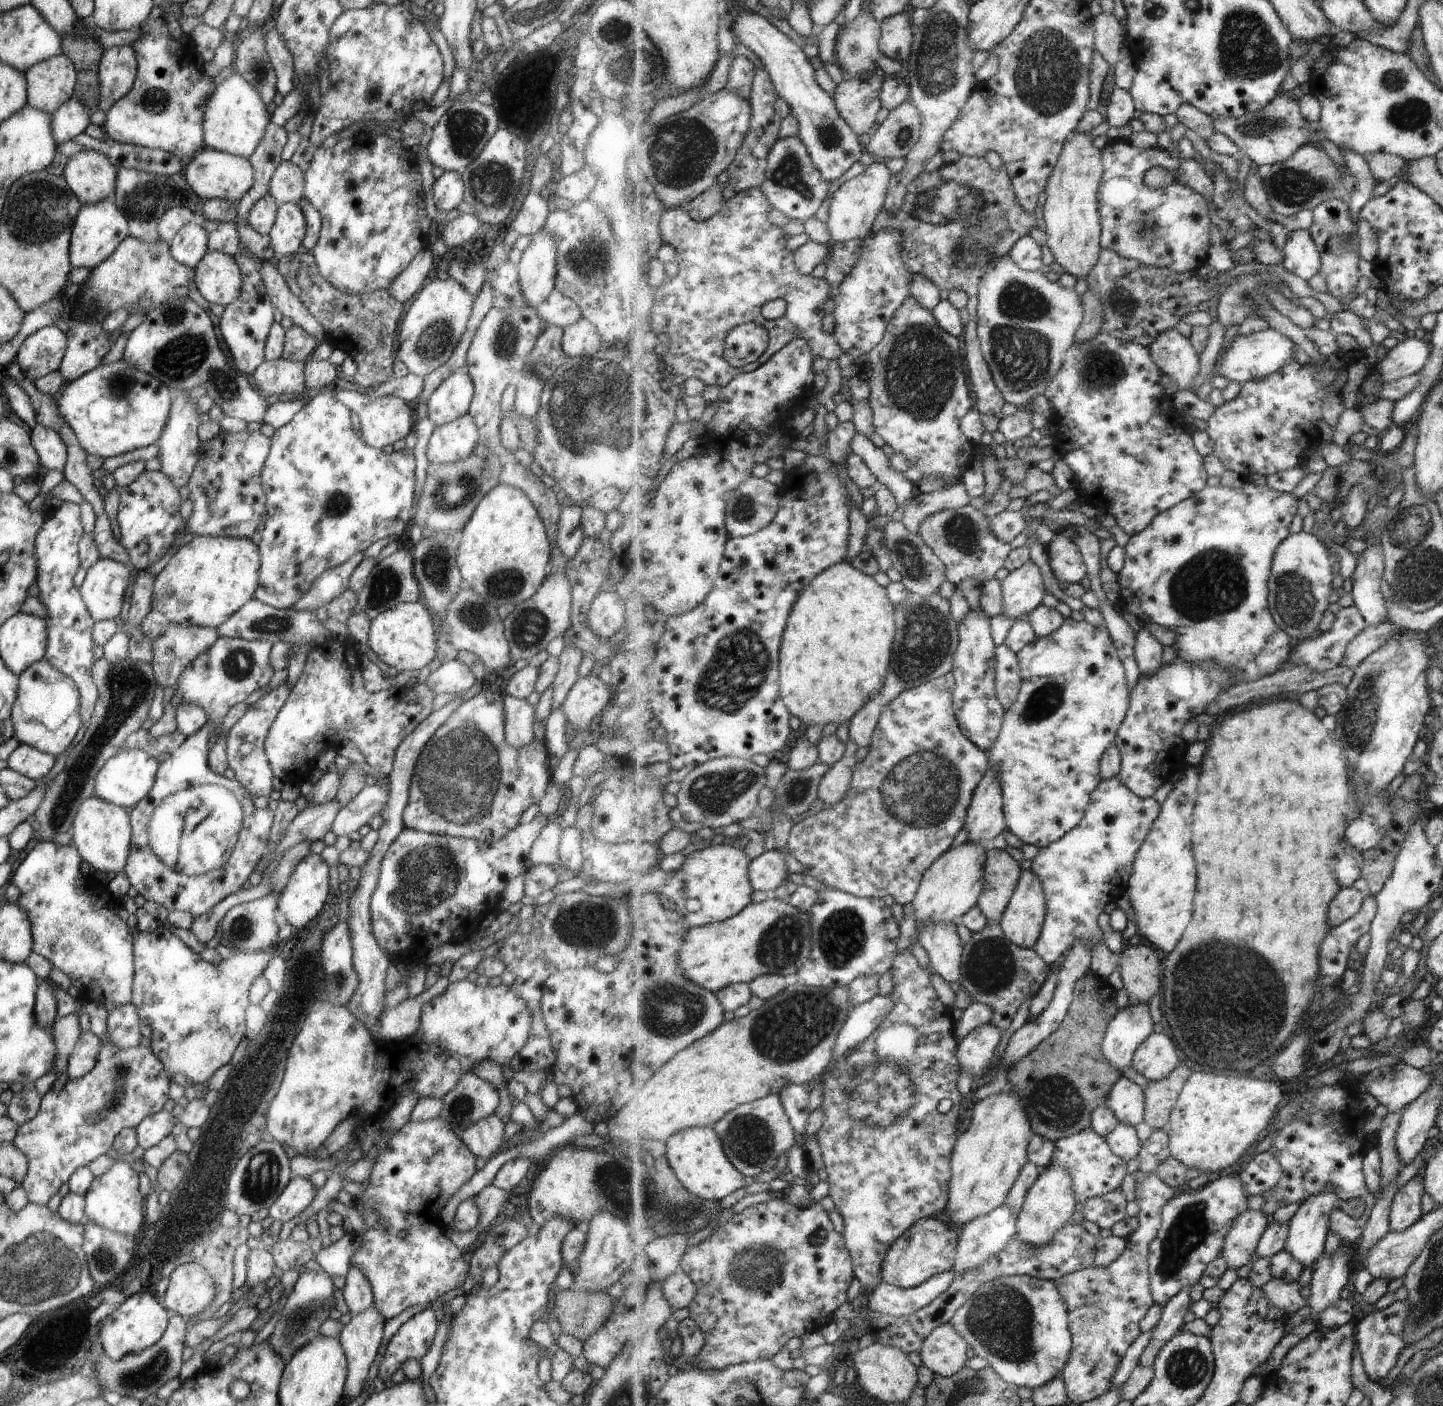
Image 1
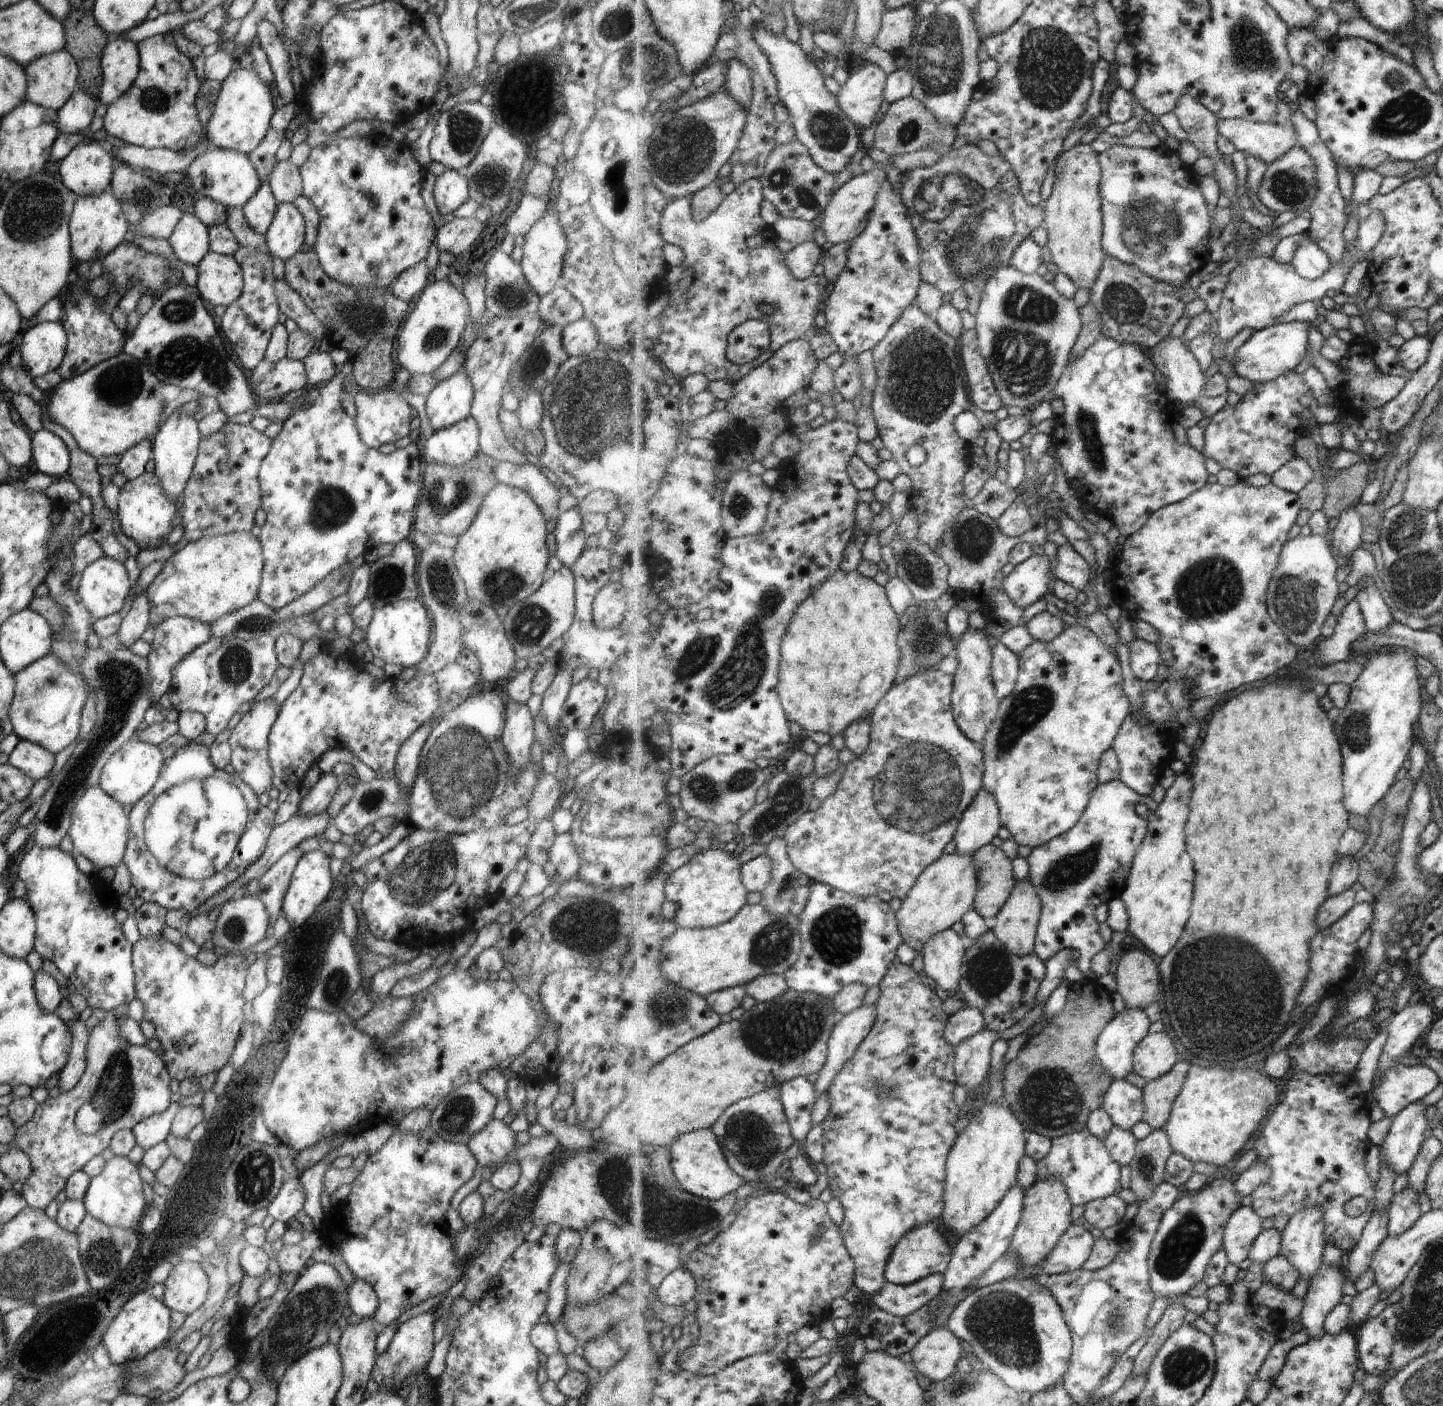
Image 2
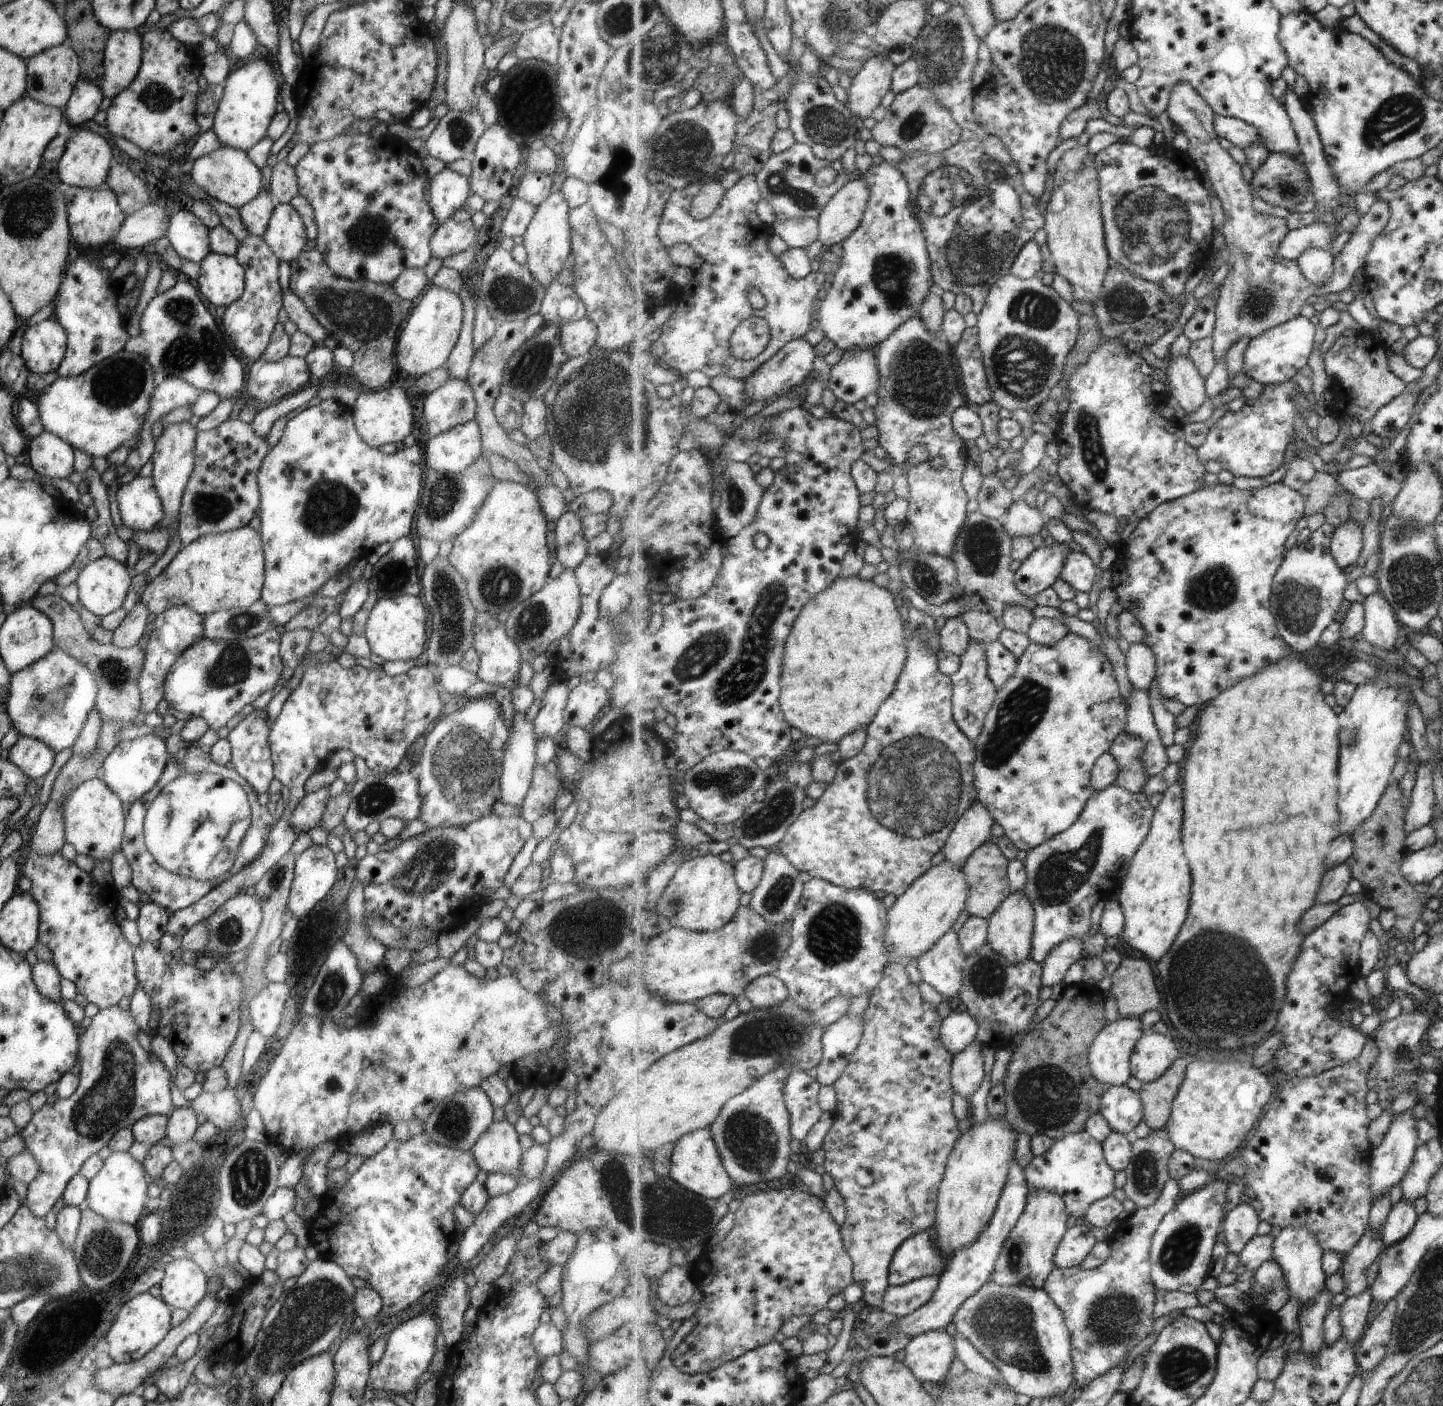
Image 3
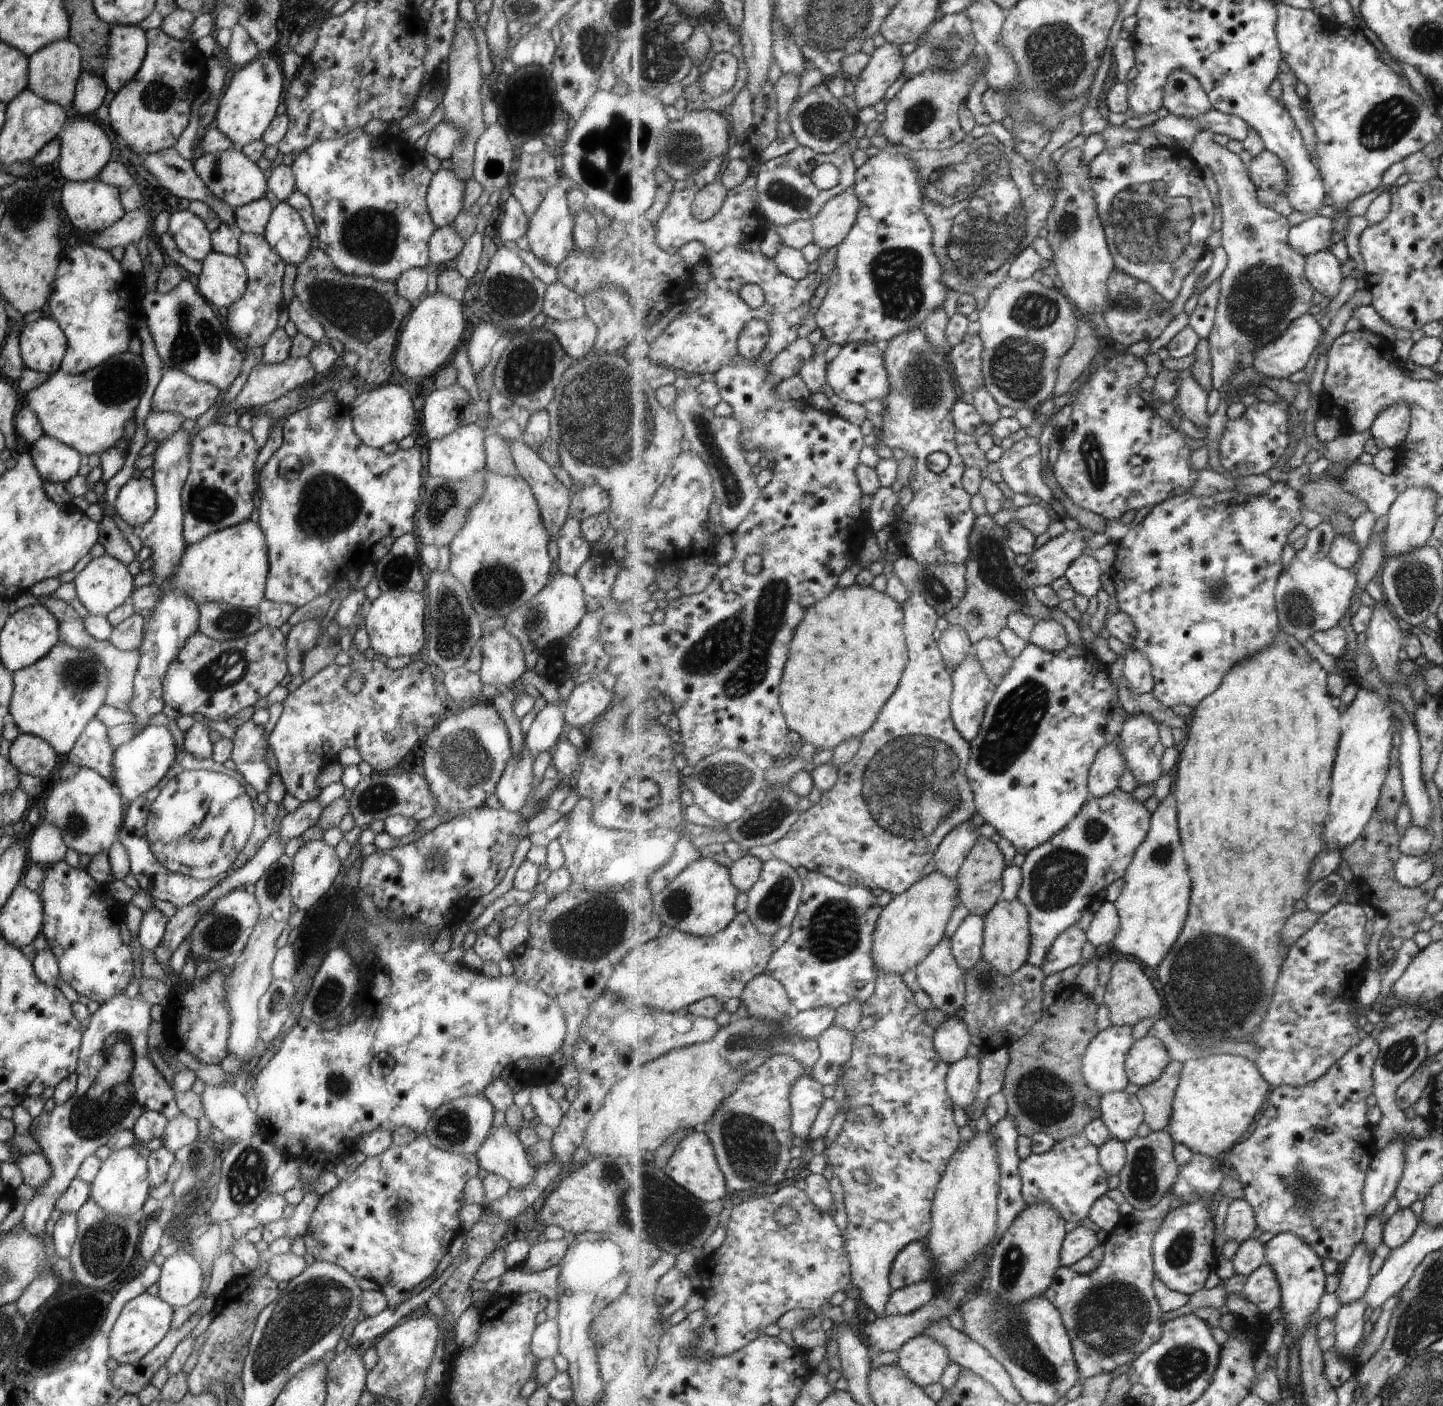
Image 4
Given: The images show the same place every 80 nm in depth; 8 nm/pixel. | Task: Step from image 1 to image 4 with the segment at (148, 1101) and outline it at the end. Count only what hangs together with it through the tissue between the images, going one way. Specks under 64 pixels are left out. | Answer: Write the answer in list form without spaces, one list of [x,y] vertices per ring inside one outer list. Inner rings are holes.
[[[142,977],[138,992],[133,998],[126,998],[123,992],[112,996],[107,1002],[101,1003],[97,1010],[90,1014],[89,1023],[82,1032],[78,1050],[78,1061],[74,1073],[76,1074],[76,1089],[71,1098],[65,1103],[55,1105],[50,1113],[42,1111],[32,1118],[27,1136],[37,1142],[39,1152],[51,1167],[51,1174],[35,1189],[35,1194],[26,1202],[21,1222],[24,1229],[34,1235],[44,1237],[44,1224],[53,1210],[57,1197],[69,1186],[76,1176],[81,1161],[93,1155],[96,1148],[105,1145],[114,1132],[130,1129],[135,1119],[143,1111],[155,1111],[165,1118],[173,1118],[180,1110],[177,1108],[173,1091],[163,1075],[155,1068],[148,1057],[147,1027],[151,1022],[149,1008],[153,1004],[164,1004],[164,998],[169,994],[169,985],[160,980]]]

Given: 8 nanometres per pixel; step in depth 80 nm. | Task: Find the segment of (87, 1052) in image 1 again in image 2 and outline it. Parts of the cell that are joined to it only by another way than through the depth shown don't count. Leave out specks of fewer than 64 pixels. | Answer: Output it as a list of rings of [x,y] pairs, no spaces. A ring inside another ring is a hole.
[[[75,1020],[70,1033],[72,1039],[70,1042],[67,1060],[63,1068],[58,1072],[58,1087],[61,1091],[69,1090],[80,1079],[86,1064],[86,1044],[88,1039],[88,1030],[84,1027],[84,1022]]]

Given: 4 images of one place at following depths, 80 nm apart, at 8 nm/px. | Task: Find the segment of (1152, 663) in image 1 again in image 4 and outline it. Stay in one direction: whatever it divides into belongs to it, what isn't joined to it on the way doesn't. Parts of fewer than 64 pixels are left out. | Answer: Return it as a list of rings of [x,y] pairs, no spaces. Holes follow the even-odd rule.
[[[1135,648],[1128,651],[1123,657],[1123,674],[1127,677],[1130,689],[1140,695],[1153,692],[1155,684],[1154,664],[1151,664],[1150,658]]]

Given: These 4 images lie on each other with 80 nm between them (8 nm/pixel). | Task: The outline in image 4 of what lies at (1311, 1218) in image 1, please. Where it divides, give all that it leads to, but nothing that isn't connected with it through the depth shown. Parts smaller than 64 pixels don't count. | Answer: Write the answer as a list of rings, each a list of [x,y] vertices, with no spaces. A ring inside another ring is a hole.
[[[1294,1232],[1275,1235],[1267,1242],[1266,1251],[1267,1262],[1273,1267],[1280,1282],[1283,1295],[1281,1309],[1285,1310],[1287,1314],[1286,1320],[1290,1324],[1291,1330],[1295,1330],[1296,1336],[1299,1337],[1298,1346],[1300,1346],[1300,1340],[1304,1337],[1304,1330],[1310,1325],[1310,1318],[1317,1313],[1316,1310],[1319,1308],[1319,1302],[1321,1302],[1323,1294],[1327,1293],[1327,1290],[1325,1290],[1326,1272],[1323,1259],[1308,1240],[1305,1240],[1301,1235]]]

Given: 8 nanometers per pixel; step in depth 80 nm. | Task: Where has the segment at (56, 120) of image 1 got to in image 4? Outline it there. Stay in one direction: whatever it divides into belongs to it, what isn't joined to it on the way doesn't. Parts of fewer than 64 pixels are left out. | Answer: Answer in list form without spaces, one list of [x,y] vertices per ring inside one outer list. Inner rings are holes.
[[[81,71],[78,74],[72,98],[72,108],[81,117],[93,117],[95,110],[101,106],[103,96],[107,94],[103,77]]]

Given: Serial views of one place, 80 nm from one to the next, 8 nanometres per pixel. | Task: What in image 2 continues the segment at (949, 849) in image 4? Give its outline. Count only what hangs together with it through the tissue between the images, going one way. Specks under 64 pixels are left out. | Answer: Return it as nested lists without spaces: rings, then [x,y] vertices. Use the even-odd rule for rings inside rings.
[[[982,787],[959,823],[954,836],[955,853],[974,855],[985,845],[991,845],[1001,826],[998,800],[991,791]]]

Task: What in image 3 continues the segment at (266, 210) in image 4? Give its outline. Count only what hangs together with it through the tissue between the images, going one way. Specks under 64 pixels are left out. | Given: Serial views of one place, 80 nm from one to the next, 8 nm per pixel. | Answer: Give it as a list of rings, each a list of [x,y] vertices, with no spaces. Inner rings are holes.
[[[261,187],[257,195],[238,208],[238,213],[249,235],[262,237],[273,210],[270,194]]]

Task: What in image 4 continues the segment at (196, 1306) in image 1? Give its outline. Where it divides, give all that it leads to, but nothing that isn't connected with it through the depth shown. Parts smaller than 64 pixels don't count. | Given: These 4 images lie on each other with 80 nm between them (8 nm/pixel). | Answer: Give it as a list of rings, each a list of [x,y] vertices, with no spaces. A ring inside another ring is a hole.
[[[178,1246],[177,1254],[165,1257],[157,1279],[157,1296],[169,1306],[182,1307],[195,1300],[201,1291],[203,1274],[199,1263]]]

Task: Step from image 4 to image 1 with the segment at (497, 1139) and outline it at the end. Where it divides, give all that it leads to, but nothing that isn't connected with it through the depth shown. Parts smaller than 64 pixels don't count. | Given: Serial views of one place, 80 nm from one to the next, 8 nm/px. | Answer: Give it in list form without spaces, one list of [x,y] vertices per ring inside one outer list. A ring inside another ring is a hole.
[[[493,1112],[465,1127],[458,1137],[475,1158],[479,1156],[487,1160],[493,1154],[501,1151],[505,1145],[503,1126],[500,1116],[497,1112]]]

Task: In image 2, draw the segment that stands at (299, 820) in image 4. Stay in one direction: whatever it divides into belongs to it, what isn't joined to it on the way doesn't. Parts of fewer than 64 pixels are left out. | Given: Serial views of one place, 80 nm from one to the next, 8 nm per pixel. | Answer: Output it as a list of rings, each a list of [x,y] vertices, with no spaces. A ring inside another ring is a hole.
[[[331,771],[321,773],[313,787],[298,804],[297,813],[314,815],[326,809],[337,786],[336,776]]]

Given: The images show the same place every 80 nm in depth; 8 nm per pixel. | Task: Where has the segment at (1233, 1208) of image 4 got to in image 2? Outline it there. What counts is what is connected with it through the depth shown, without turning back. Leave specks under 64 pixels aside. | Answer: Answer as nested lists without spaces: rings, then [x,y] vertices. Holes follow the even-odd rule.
[[[1241,1207],[1227,1225],[1224,1251],[1230,1263],[1241,1264],[1250,1258],[1250,1252],[1263,1230],[1262,1216],[1252,1207]]]

